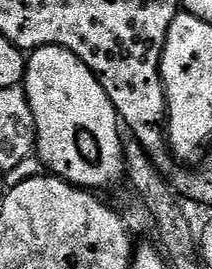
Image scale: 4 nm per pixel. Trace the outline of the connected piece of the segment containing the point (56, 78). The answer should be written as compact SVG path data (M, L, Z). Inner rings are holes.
M41 46L26 59L24 89L34 117L36 154L53 177L91 192L123 181L126 156L120 119L108 92L84 60L62 46Z

